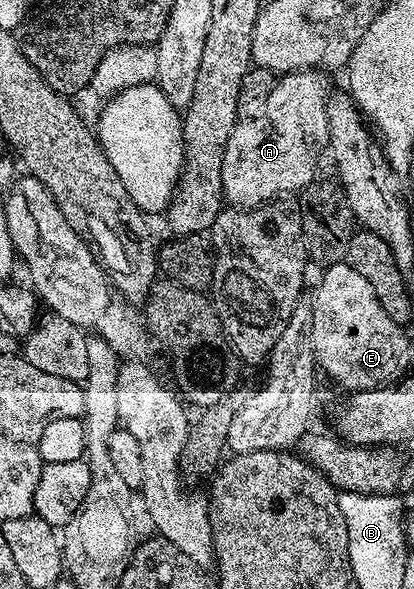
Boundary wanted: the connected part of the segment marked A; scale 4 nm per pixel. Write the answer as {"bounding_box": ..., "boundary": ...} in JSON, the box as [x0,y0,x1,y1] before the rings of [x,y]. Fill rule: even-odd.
{"bounding_box":[222,68,332,210],"boundary":[[[318,68],[283,73],[275,81],[272,96],[268,96],[262,111],[256,117],[243,118],[234,125],[232,136],[228,136],[228,144],[224,148],[222,169],[222,197],[231,207],[250,210],[254,206],[263,206],[273,198],[301,191],[303,186],[315,181],[314,150],[310,147],[309,138],[310,134],[322,139],[327,137],[326,102],[330,99],[332,87],[325,77],[329,78]]]}

